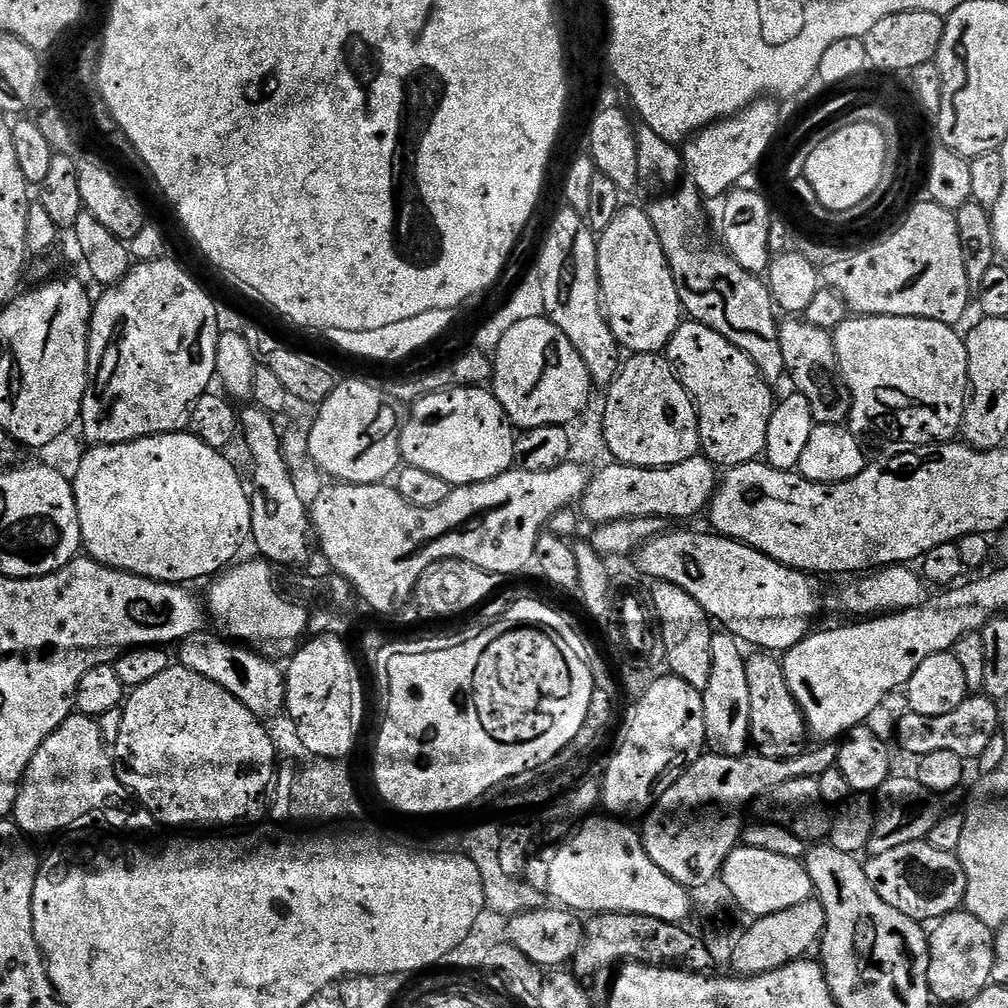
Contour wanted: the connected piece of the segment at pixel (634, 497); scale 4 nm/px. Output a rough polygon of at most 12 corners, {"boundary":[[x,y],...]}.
{"boundary":[[608,462],[582,497],[592,526],[705,511],[718,468]]}

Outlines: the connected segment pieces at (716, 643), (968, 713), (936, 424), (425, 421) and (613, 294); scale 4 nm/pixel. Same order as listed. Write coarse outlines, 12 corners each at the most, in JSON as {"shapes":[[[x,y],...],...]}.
{"shapes":[[[727,630],[710,642],[702,690],[707,747],[750,748],[746,652]],[[972,694],[950,714],[908,710],[896,736],[913,758],[972,762],[1001,731],[997,701]],[[858,316],[832,332],[848,431],[957,439],[968,345],[950,324]],[[487,387],[430,392],[398,433],[405,465],[453,486],[515,465]],[[643,207],[599,233],[603,311],[621,349],[663,353],[682,309]]]}

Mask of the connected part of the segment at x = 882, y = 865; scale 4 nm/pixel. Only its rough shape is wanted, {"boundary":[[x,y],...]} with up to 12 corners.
{"boundary":[[923,839],[864,864],[874,894],[921,922],[964,908],[956,852]]}

